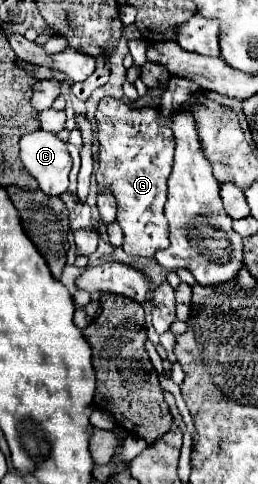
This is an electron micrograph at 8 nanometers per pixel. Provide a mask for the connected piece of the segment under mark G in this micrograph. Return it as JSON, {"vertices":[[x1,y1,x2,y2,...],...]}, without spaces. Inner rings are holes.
{"vertices":[[104,98,98,104,96,110,96,122,98,122,98,192,110,192,118,206,118,224,124,232,124,252,132,256,154,256,156,250,168,248,168,222,164,216,164,204,166,204,166,180,170,176,172,158,174,158,174,142,172,142,172,130,164,124,164,120,158,120,156,108,130,108,120,100]]}

